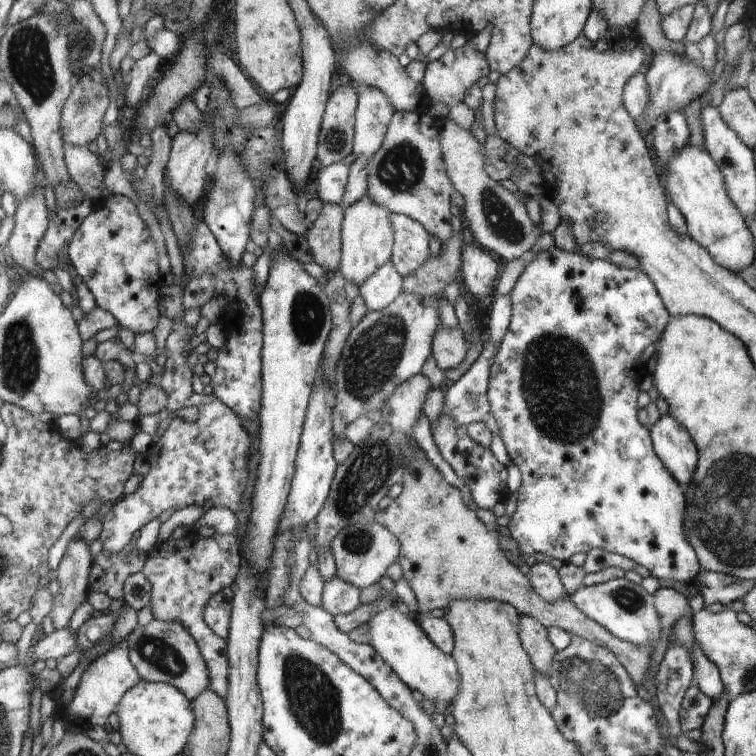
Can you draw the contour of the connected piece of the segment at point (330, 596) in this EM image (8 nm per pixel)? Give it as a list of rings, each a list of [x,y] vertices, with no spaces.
[[[334,576],[332,580],[324,583],[322,608],[334,618],[354,612],[362,604],[360,602],[360,589],[354,584],[348,584],[340,576]]]

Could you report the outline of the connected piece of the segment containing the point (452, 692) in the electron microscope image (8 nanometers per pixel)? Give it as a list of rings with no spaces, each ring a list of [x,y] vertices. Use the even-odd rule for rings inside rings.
[[[396,607],[374,614],[367,624],[370,626],[370,645],[396,672],[398,678],[413,691],[420,692],[424,698],[434,702],[437,712],[444,712],[461,690],[461,674],[451,653],[443,653],[412,618],[400,614]]]

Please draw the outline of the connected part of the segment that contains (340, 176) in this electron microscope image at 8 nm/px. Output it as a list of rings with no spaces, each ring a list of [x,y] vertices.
[[[340,161],[330,166],[322,167],[317,178],[317,191],[323,204],[341,206],[345,196],[346,184],[349,180],[349,166]]]

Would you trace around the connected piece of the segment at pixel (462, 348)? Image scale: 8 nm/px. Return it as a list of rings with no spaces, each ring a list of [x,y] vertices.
[[[459,325],[456,328],[441,326],[432,338],[432,356],[436,359],[438,368],[444,372],[460,366],[466,358],[468,349]]]

